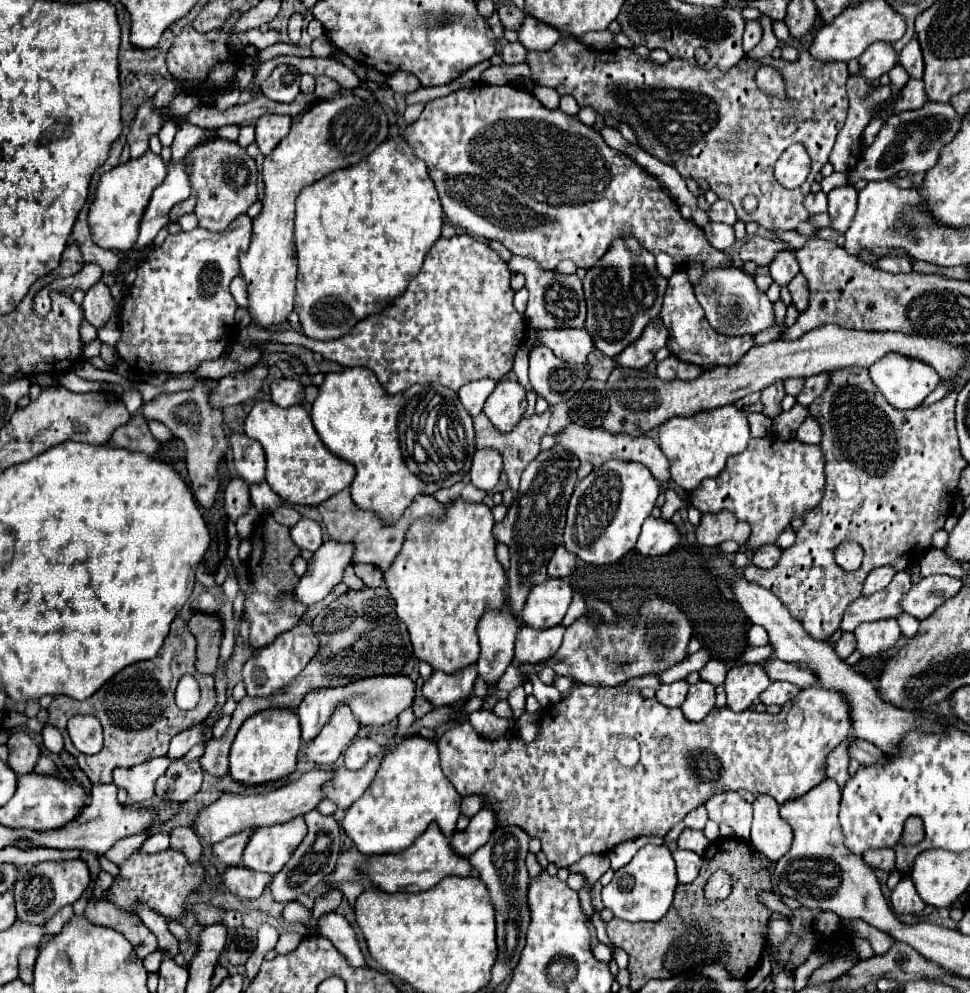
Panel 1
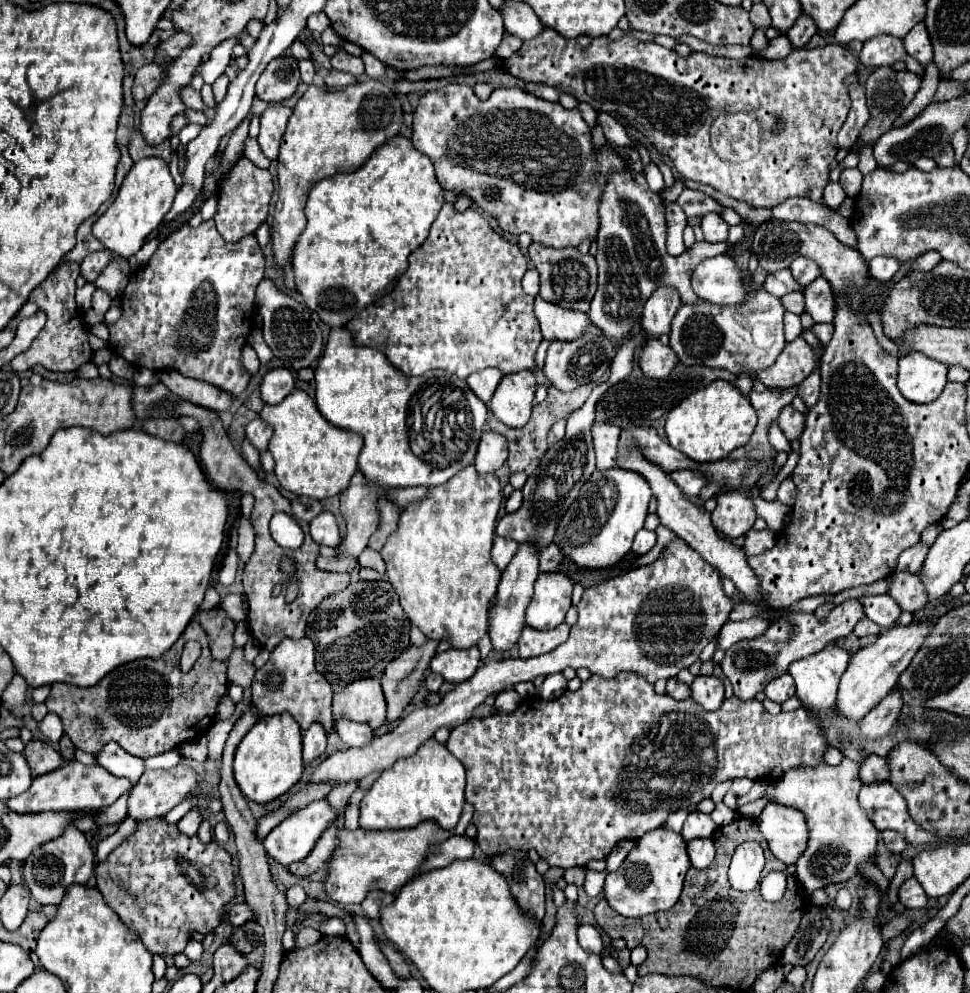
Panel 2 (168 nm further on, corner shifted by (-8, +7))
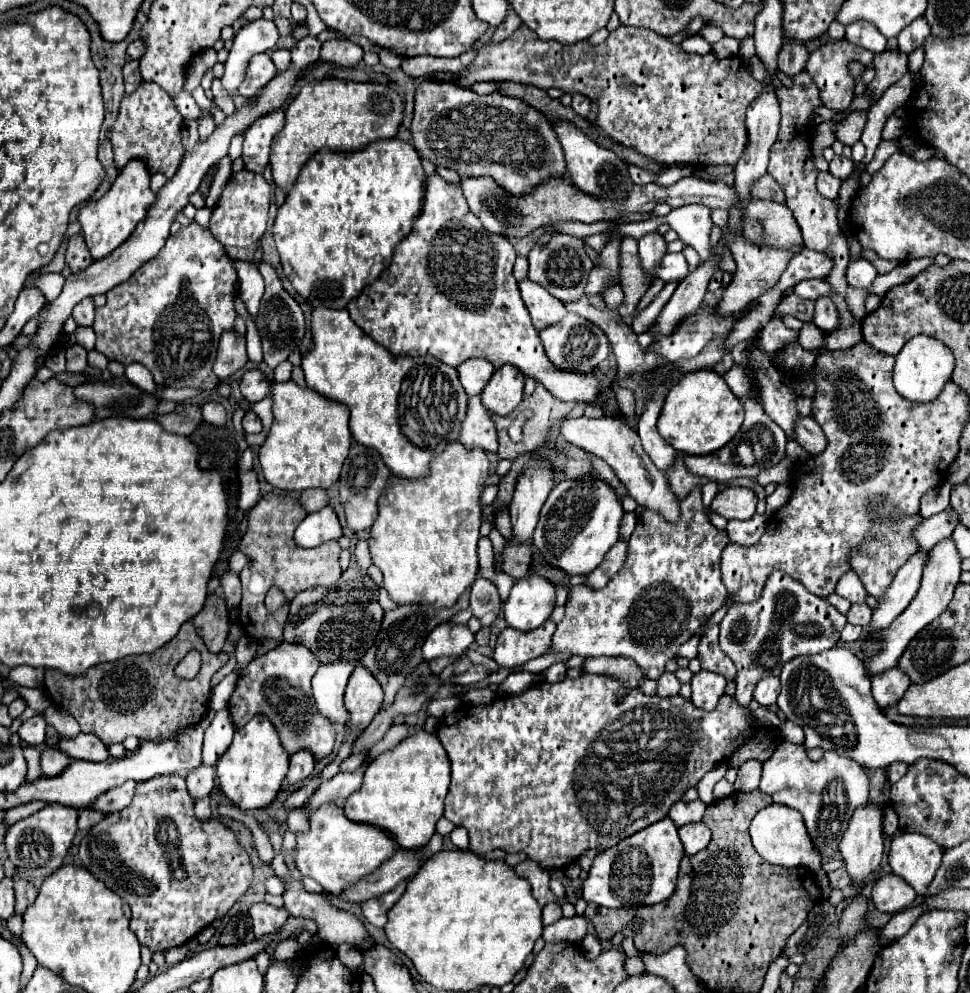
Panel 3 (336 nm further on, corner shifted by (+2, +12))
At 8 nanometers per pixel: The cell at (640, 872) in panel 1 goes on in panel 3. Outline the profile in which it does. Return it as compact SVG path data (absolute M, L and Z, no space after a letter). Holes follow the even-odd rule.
M662 818L652 828L636 832L636 836L622 840L616 848L604 850L594 858L588 878L582 884L584 900L606 908L640 908L664 902L674 894L682 856L684 848L676 824L670 818Z

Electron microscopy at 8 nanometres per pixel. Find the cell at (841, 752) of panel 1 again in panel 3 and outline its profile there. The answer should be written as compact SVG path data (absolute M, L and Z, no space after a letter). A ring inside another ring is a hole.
M894 666L886 672L878 672L876 676L872 676L872 696L882 708L888 708L904 696L910 684L910 678L898 666Z

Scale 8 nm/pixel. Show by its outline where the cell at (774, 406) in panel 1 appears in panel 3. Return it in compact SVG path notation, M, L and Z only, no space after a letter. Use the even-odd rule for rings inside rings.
M802 418L796 422L796 442L806 448L812 456L818 456L826 450L826 436L822 432L822 428L816 424L816 420L812 418Z

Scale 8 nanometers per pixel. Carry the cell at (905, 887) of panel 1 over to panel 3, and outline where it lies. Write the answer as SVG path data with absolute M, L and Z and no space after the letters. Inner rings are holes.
M886 874L880 876L872 888L870 900L880 912L890 912L896 914L916 902L918 894L916 890L900 876L896 874Z

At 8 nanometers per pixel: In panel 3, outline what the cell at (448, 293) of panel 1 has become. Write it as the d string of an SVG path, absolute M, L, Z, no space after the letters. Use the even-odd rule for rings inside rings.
M436 172L426 176L422 210L412 226L412 232L396 246L392 264L380 274L380 278L368 284L360 296L348 304L350 318L376 342L386 346L392 354L410 356L434 356L448 366L458 366L468 358L486 358L496 368L504 364L518 366L522 374L538 380L548 392L566 402L598 404L620 416L620 406L612 386L604 386L592 372L568 372L554 366L540 344L538 332L528 320L528 310L520 298L518 282L512 276L516 252L512 244L498 234L488 232L482 222L470 212L458 184L448 184Z

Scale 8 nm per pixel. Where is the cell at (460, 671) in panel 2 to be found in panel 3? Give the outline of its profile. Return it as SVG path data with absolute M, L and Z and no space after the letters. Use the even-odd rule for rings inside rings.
M444 622L428 634L422 646L422 654L426 660L434 660L440 656L456 656L464 654L472 642L474 634L468 630L466 624Z

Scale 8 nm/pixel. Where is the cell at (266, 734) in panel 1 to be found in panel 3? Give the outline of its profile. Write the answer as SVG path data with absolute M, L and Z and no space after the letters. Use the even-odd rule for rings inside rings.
M254 716L244 728L236 730L230 748L216 762L216 776L224 796L240 810L266 808L282 788L288 772L288 754L280 748L276 728L264 720L264 716Z

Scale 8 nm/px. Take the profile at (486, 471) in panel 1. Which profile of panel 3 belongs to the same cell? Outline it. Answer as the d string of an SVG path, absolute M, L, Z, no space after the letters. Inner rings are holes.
M470 396L466 406L466 416L460 428L460 442L466 448L484 448L496 452L496 426L490 412L482 406L480 396Z

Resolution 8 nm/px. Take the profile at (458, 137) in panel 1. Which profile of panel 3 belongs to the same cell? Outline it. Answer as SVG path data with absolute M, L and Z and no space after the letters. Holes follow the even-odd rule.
M424 80L414 98L412 138L416 150L434 164L452 168L460 176L494 176L494 180L504 184L510 192L528 192L532 184L546 180L546 176L564 176L564 154L560 142L556 140L556 132L552 132L552 126L548 124L548 118L536 108L506 94L494 92L480 96L472 90L458 88L452 82Z

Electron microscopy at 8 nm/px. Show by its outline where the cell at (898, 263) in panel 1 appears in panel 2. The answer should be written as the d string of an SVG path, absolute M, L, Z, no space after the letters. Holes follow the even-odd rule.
M874 257L870 261L870 275L878 277L878 281L888 281L900 269L900 259L896 257Z

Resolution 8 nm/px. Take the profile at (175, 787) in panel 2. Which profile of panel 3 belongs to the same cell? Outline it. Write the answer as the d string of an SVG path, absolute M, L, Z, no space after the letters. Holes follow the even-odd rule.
M124 782L122 786L116 786L116 788L110 788L108 792L104 792L102 796L98 796L90 808L92 810L98 810L102 814L110 814L110 812L118 812L122 808L126 808L132 800L132 792L134 792L134 786L136 782Z

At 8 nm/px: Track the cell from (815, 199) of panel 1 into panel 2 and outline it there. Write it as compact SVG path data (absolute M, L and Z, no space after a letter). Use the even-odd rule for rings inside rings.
M828 183L824 189L824 203L832 209L838 209L838 205L844 201L846 193L842 193L842 187L838 183Z

